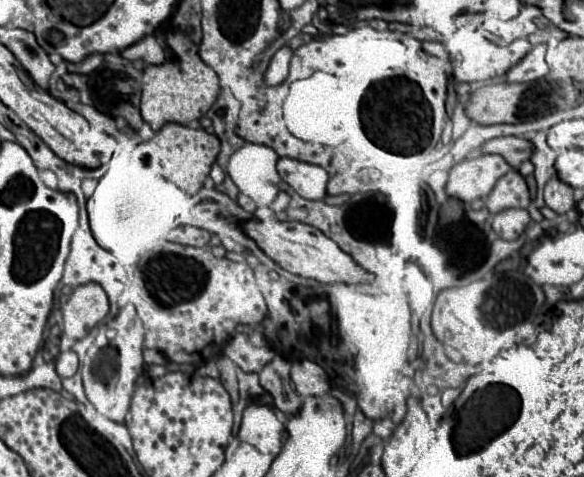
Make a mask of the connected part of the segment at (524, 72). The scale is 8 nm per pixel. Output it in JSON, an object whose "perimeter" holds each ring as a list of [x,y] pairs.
{"perimeter":[[[546,44],[534,46],[526,54],[526,58],[522,58],[522,62],[506,74],[506,80],[508,82],[532,82],[532,80],[538,80],[538,78],[546,76],[548,64],[546,64],[544,56],[546,56]]]}

